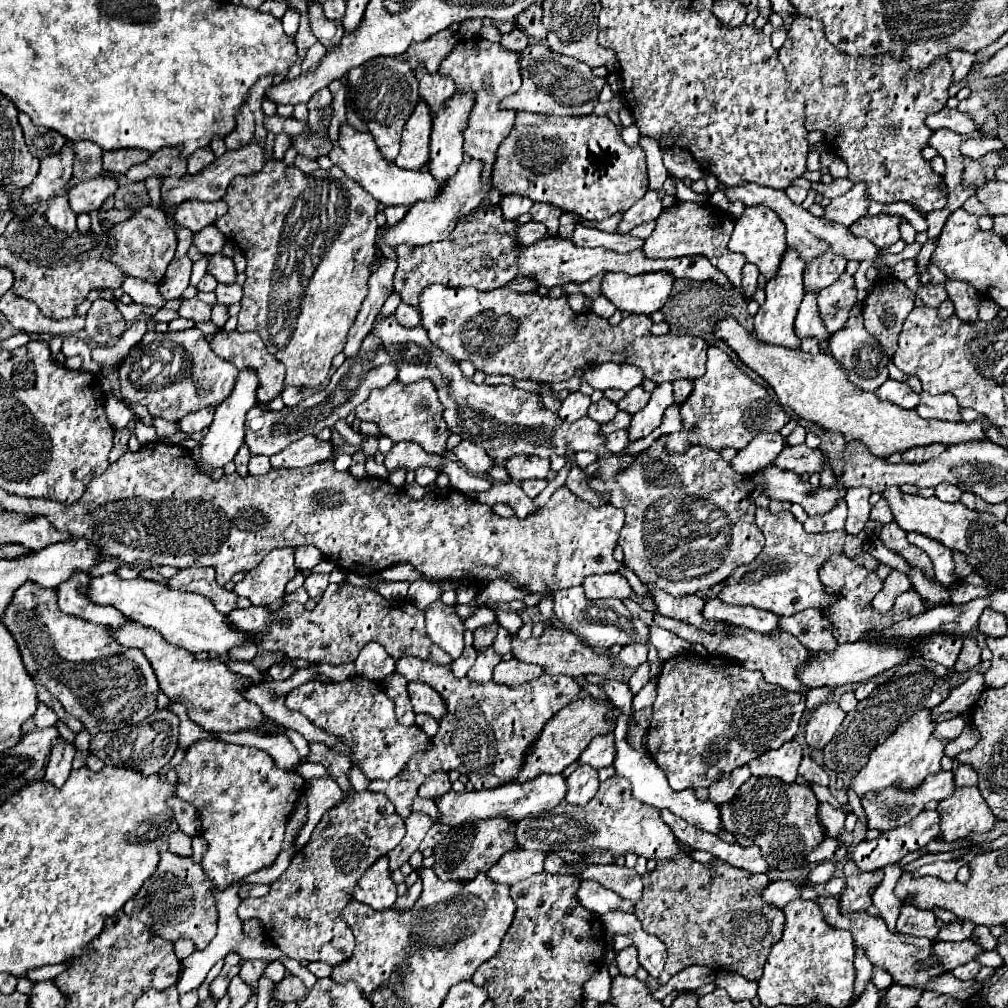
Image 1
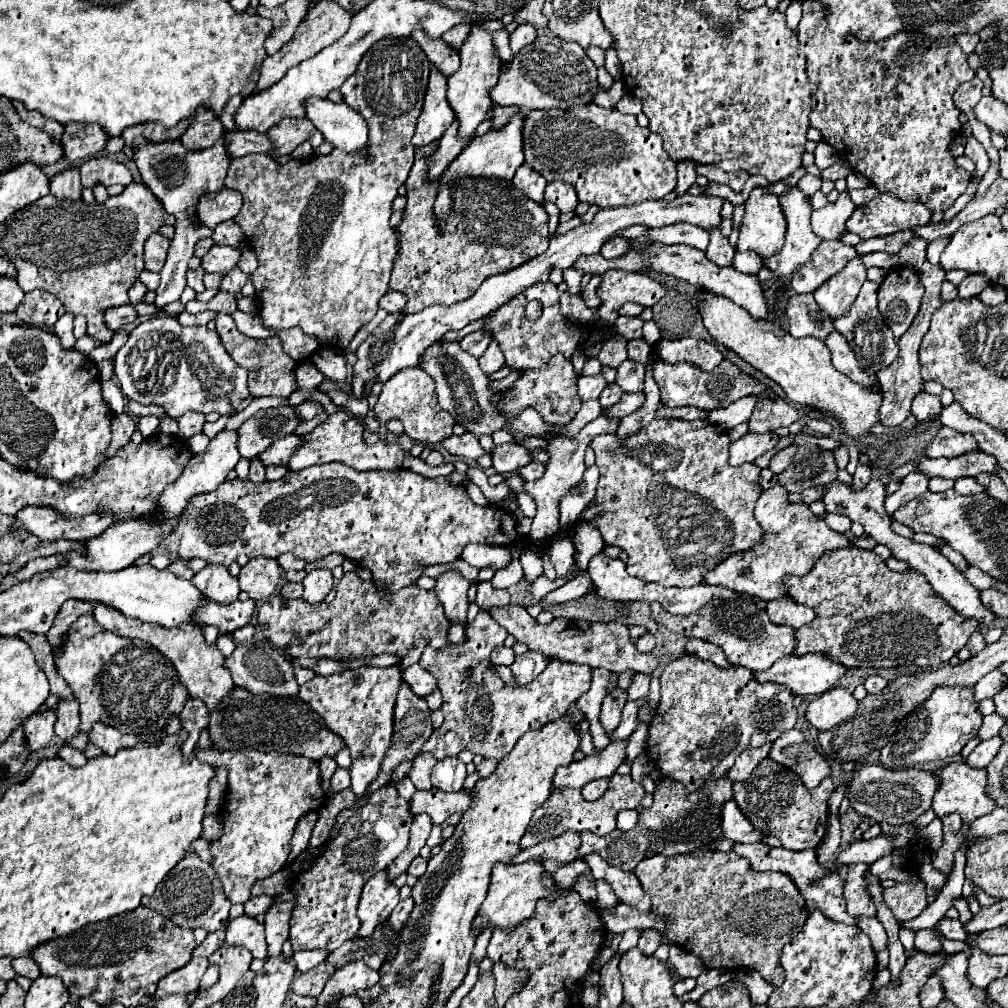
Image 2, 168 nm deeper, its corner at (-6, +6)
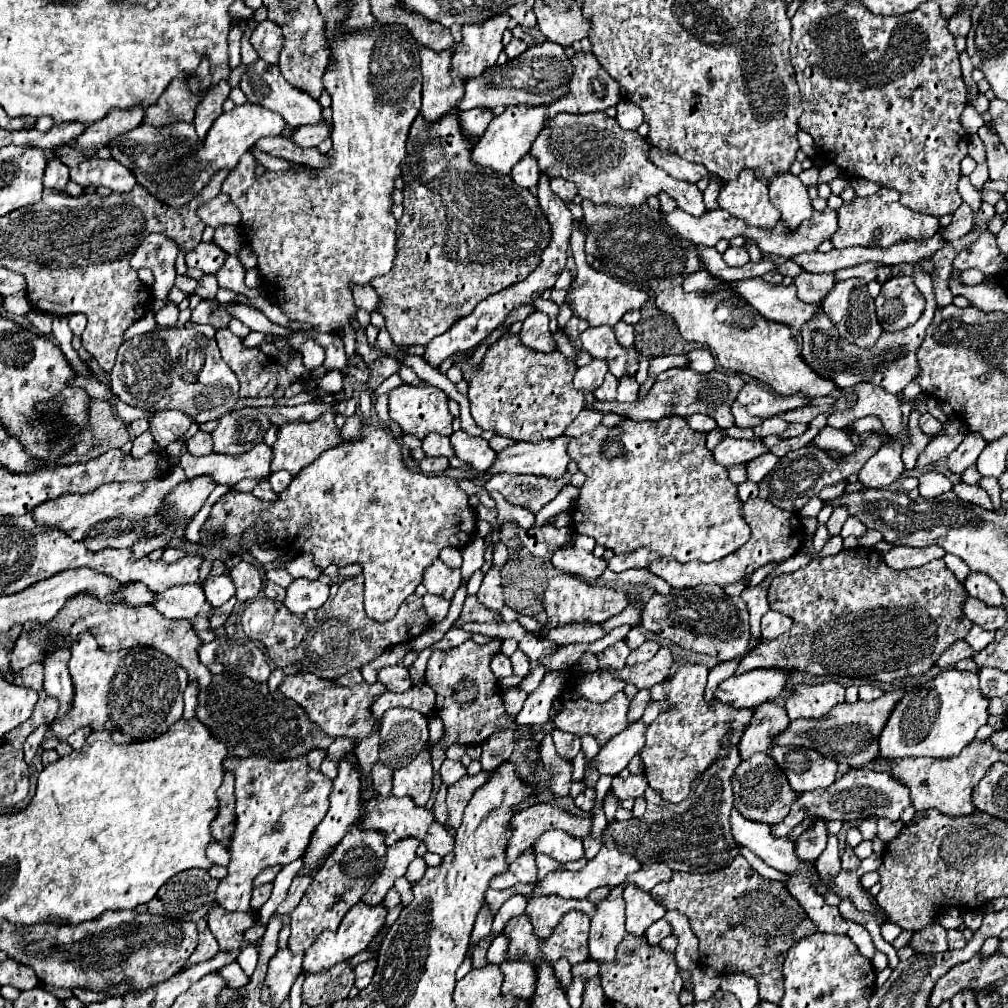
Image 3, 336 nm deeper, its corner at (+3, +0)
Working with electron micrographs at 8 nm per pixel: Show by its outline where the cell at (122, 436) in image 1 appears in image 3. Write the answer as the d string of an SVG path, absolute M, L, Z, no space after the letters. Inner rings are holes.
M95 401L89 405L91 423L87 429L75 437L73 449L59 459L59 465L83 463L87 459L95 459L113 447L123 447L129 435L129 423L125 423L109 403Z

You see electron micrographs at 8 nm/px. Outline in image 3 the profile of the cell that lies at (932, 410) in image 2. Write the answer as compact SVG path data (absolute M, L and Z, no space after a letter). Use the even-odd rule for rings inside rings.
M921 413L921 417L919 417L919 427L921 427L923 433L933 435L933 433L937 433L937 431L941 429L941 423L939 423L931 413Z

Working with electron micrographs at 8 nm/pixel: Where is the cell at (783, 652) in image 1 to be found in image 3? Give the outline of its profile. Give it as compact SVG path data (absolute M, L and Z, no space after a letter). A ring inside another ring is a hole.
M717 585L675 589L671 597L653 595L643 609L643 627L683 649L707 653L719 661L733 661L749 653L751 629L747 605L741 597L727 597L723 587Z

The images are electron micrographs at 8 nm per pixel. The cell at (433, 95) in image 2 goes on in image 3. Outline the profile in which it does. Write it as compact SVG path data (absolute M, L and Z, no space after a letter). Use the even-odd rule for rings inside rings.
M421 47L421 73L423 73L423 105L421 117L425 121L439 121L443 113L457 109L463 97L463 81L449 77L449 63L453 53L435 53Z

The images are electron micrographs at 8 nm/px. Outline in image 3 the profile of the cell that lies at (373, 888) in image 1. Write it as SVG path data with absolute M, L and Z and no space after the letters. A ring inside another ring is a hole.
M359 901L357 905L353 905L339 929L335 933L321 933L319 939L315 941L315 945L311 945L311 949L305 951L305 959L303 959L303 971L305 973L313 973L313 971L321 971L321 969L329 969L341 961L345 961L347 957L353 957L357 953L361 953L363 949L367 949L367 945L379 935L379 931L383 929L383 921L387 917L387 909L385 905L363 905L363 901Z

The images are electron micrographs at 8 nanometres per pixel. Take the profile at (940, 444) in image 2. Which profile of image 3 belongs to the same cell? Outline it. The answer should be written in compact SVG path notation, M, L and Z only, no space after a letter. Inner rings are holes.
M967 433L965 439L959 443L959 447L947 455L947 469L951 473L961 475L967 467L975 465L977 457L985 449L985 445L987 445L987 441L983 437L979 437L979 433Z

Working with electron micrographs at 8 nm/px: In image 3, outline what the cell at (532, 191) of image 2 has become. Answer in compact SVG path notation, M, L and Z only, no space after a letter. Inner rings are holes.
M527 155L523 157L511 171L511 177L513 181L519 185L519 187L525 187L525 189L531 189L537 185L539 181L539 167L537 167L537 161Z

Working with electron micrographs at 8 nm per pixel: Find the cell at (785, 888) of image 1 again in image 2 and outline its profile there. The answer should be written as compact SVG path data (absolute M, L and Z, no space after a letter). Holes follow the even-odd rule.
M880 835L880 837L870 839L870 841L852 843L848 849L844 849L840 853L836 865L850 865L850 863L858 863L858 861L872 865L876 859L880 859L880 855L886 855L888 851L894 851L892 837Z

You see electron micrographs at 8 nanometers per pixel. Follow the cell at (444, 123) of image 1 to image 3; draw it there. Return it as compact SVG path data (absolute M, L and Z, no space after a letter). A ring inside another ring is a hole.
M509 15L491 17L485 23L463 25L463 39L455 45L453 61L451 61L451 77L461 77L463 81L471 81L483 75L489 67L495 65L499 53L503 51L503 31L507 29Z

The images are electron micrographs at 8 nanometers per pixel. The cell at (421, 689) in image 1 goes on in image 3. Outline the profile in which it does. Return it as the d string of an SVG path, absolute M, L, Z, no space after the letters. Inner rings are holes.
M395 665L395 667L383 667L377 675L377 681L381 681L387 691L393 691L393 693L405 693L413 687L413 681L409 677L409 671L401 665Z

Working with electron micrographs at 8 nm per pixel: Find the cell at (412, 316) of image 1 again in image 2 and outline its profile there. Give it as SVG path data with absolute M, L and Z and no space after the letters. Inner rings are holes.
M388 291L382 299L380 299L380 309L388 311L388 313L398 313L404 309L404 295L396 293L396 291Z

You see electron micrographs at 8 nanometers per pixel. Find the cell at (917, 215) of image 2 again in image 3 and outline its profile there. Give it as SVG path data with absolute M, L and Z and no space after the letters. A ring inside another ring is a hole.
M881 189L869 197L855 197L851 203L843 203L839 209L839 229L831 237L833 247L845 249L853 245L865 247L889 247L903 239L927 239L939 231L939 219L917 213L899 205L899 193L895 189Z

